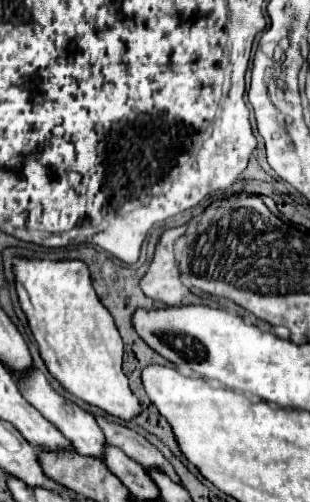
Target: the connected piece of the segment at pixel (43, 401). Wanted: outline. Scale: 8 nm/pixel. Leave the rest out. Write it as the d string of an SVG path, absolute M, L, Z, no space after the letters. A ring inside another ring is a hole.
M35 368L35 372L31 372L31 380L23 380L23 386L19 386L21 394L51 422L55 424L63 436L67 436L73 444L75 444L75 450L83 456L93 456L93 458L101 458L103 460L103 450L105 450L105 436L99 428L99 424L95 422L95 418L91 414L87 414L85 410L81 410L79 406L75 406L73 402L67 402L65 398L61 398L53 388L51 384L47 382L47 378Z

